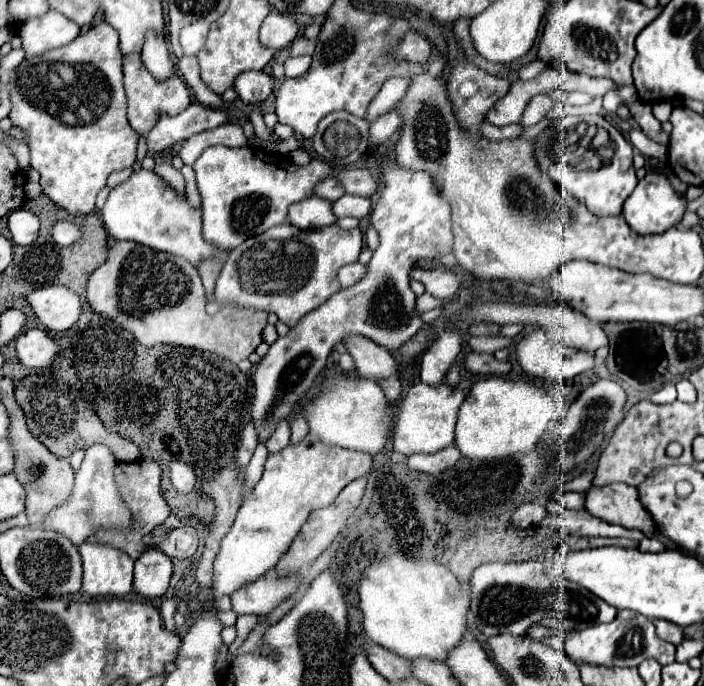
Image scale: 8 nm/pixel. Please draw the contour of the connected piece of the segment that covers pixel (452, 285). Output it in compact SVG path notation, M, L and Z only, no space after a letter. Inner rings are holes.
M416 267L412 271L412 279L418 279L420 283L424 283L428 293L440 299L452 297L460 287L460 277L448 269L418 269Z

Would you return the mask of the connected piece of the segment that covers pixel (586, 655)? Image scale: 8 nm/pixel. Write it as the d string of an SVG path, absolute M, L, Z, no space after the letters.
M620 611L618 617L610 625L600 625L600 627L588 627L586 631L578 631L570 637L568 641L568 651L576 651L582 657L574 657L572 661L578 665L578 661L584 661L586 665L596 665L596 667L624 667L624 655L626 655L626 665L636 667L644 659L654 657L660 661L660 665L668 665L674 661L674 651L676 647L672 643L666 643L656 637L654 625L650 619L640 617L636 611Z

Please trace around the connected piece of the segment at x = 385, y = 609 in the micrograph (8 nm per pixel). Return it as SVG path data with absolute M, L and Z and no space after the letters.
M394 553L372 561L358 581L358 599L366 635L408 661L416 657L446 661L448 649L462 639L466 629L468 597L460 599L454 573L430 559Z

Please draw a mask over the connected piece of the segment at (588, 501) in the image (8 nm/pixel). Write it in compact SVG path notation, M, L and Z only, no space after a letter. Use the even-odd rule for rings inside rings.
M626 483L590 485L584 491L584 509L606 521L624 525L628 529L644 529L644 533L656 533L652 519L644 513L644 507L636 499L636 487Z

